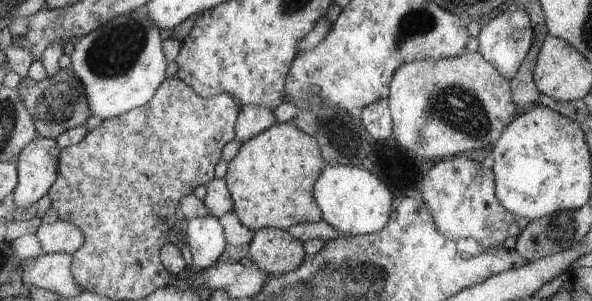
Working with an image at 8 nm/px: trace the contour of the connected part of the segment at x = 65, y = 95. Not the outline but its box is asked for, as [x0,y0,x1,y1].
[16,69,91,139]

